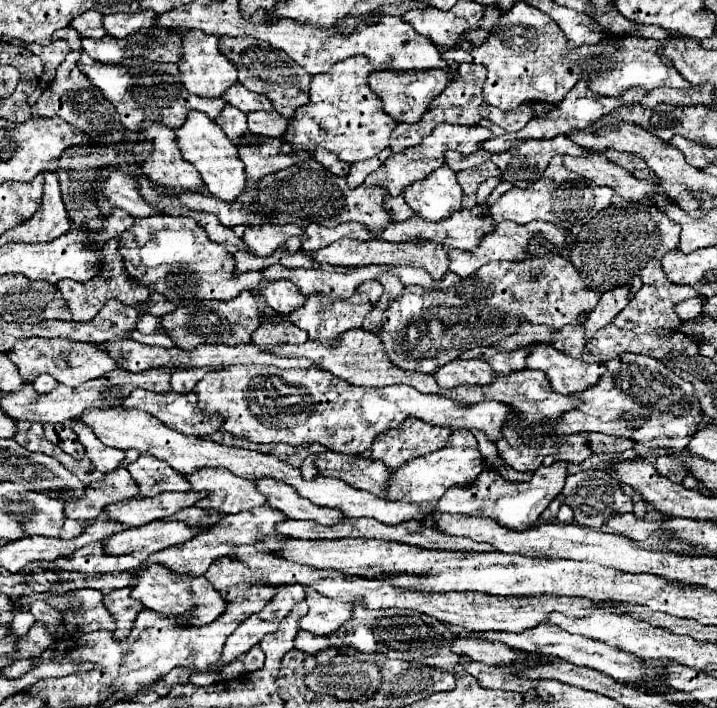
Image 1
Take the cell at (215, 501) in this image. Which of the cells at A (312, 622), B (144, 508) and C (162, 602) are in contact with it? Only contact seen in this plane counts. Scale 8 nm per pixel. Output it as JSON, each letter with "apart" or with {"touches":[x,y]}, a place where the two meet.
{"A":"apart","B":{"touches":[202,491]},"C":"apart"}

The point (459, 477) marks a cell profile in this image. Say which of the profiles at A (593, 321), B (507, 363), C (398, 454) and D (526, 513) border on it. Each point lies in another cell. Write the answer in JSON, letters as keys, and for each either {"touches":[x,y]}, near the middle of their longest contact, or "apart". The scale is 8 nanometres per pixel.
{"A":"apart","B":"apart","C":{"touches":[427,453]},"D":{"touches":[461,487]}}

